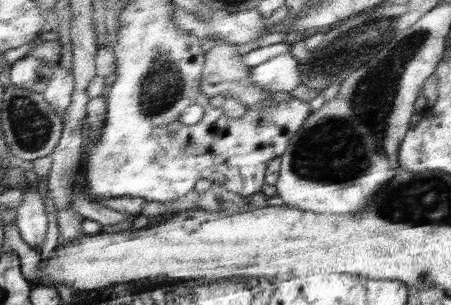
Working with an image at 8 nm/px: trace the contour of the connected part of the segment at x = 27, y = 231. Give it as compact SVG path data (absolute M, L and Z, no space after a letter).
M30 187L22 191L22 204L19 208L20 236L30 247L41 249L48 231L48 213L42 195L37 188Z

